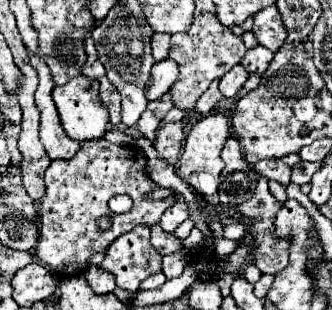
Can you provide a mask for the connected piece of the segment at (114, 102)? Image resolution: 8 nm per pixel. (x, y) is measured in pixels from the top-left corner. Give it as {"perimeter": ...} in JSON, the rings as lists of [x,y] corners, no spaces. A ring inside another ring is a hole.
{"perimeter":[[[104,77],[100,83],[100,97],[104,101],[104,105],[108,107],[110,113],[110,123],[118,125],[120,123],[120,95],[116,91],[116,87]]]}

